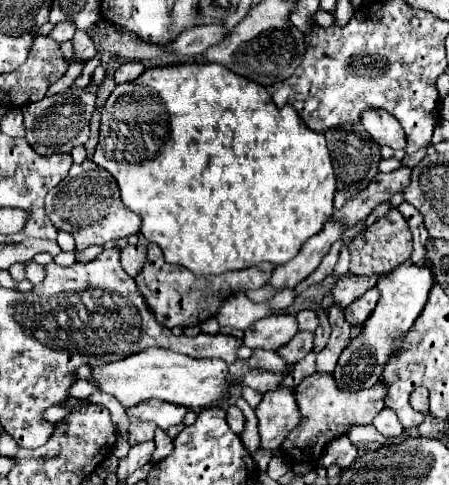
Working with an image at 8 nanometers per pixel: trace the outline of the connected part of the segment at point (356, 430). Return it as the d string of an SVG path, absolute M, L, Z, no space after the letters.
M356 425L352 426L348 433L347 437L350 438L350 442L356 446L356 444L366 444L366 442L378 442L381 445L386 444L398 444L402 440L408 438L408 432L400 438L400 440L388 440L388 438L382 438L376 428L372 425Z

